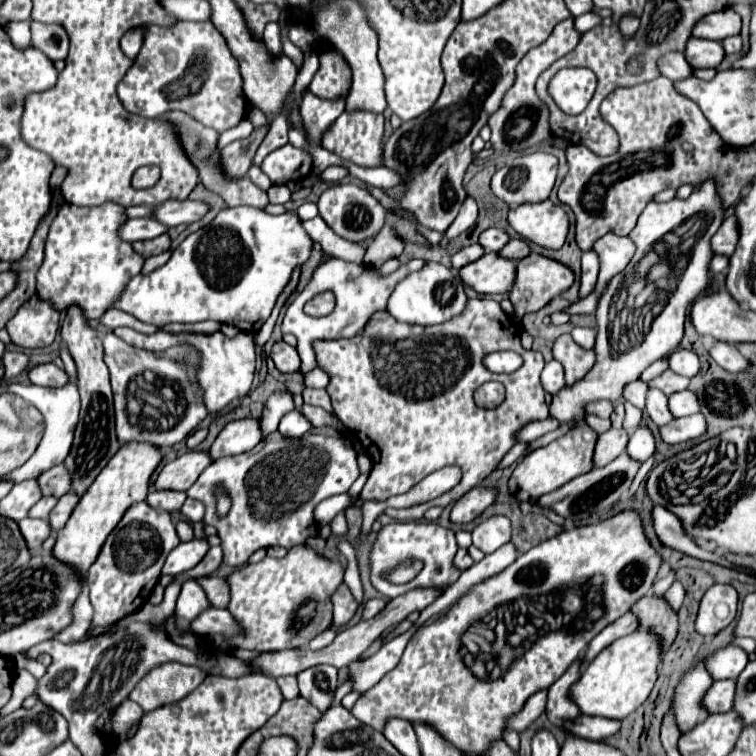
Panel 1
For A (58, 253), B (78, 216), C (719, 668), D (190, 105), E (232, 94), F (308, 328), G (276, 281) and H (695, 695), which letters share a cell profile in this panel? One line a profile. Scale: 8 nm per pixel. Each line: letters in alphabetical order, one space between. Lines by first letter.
A B
C
D E
F
G
H

